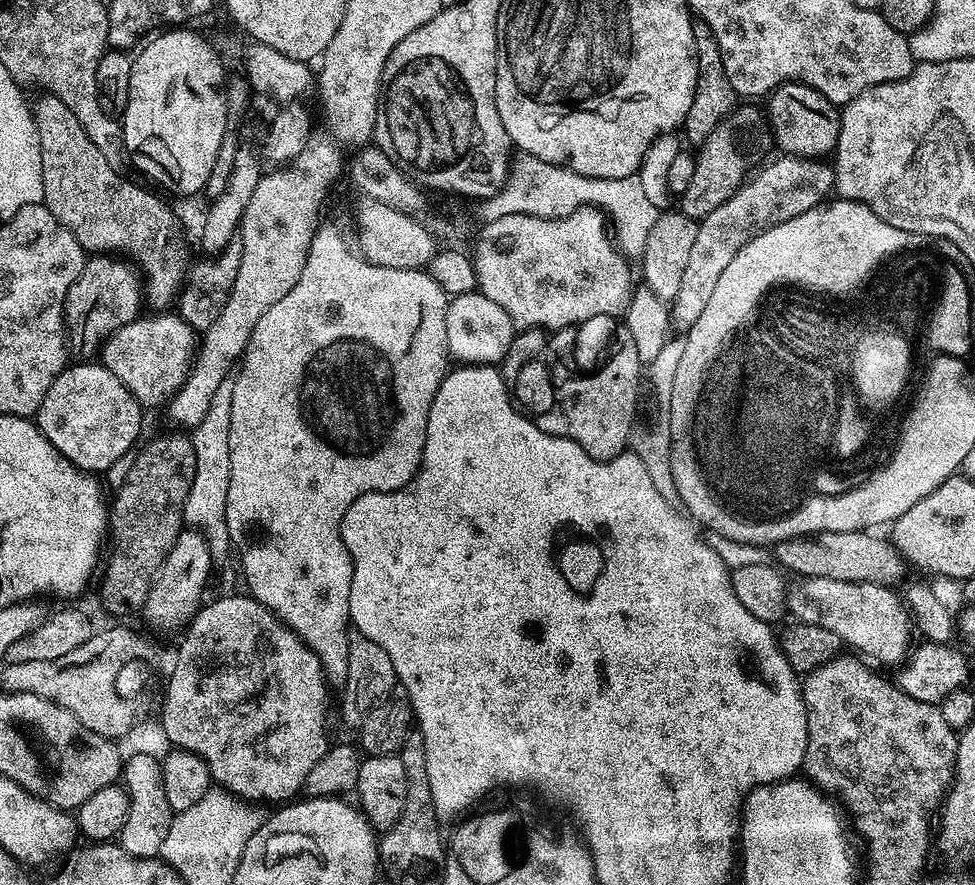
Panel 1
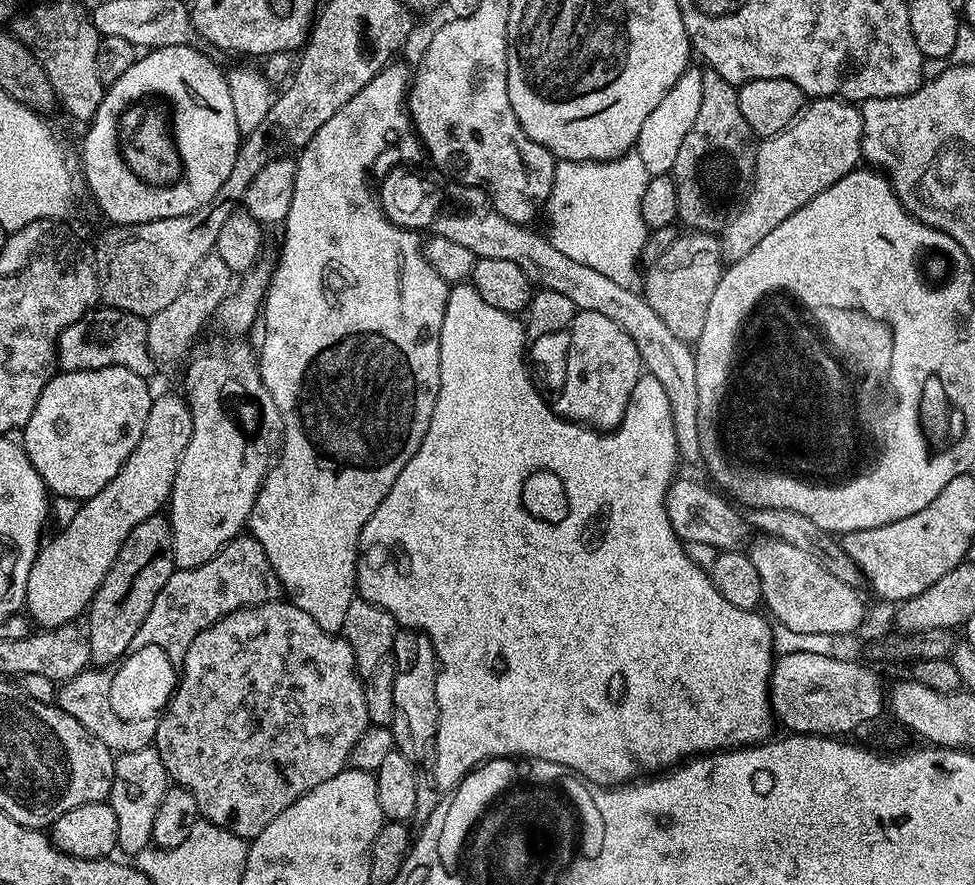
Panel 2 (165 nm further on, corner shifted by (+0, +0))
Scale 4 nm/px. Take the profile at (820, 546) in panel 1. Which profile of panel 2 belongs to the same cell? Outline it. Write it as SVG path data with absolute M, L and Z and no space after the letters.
M682 476L673 479L671 486L668 487L668 493L664 496L666 514L670 518L670 526L674 526L676 537L684 544L707 542L722 552L743 549L750 540L750 535L748 536L750 525L742 512L740 516L741 509L731 499L721 495L711 483L703 484L700 480L691 480L688 476Z

